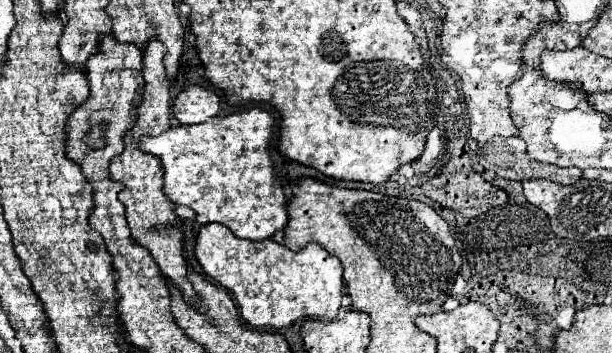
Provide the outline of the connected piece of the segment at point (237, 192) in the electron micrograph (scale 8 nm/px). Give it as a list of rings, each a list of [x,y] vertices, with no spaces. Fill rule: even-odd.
[[[250,108],[246,112],[236,112],[228,116],[214,116],[202,124],[178,126],[162,132],[160,136],[142,136],[140,148],[162,160],[164,166],[164,194],[174,202],[192,208],[196,214],[208,218],[208,222],[218,222],[228,226],[238,238],[264,240],[272,238],[274,232],[284,230],[288,222],[288,200],[284,194],[282,178],[274,170],[274,160],[268,154],[274,116],[262,108]]]

